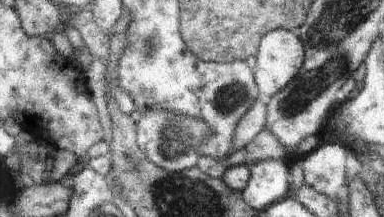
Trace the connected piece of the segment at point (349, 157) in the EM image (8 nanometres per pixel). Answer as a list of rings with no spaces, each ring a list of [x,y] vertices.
[[[341,144],[317,146],[300,162],[306,186],[317,189],[335,201],[339,200],[345,191],[348,170],[356,165],[357,154],[351,147]]]

